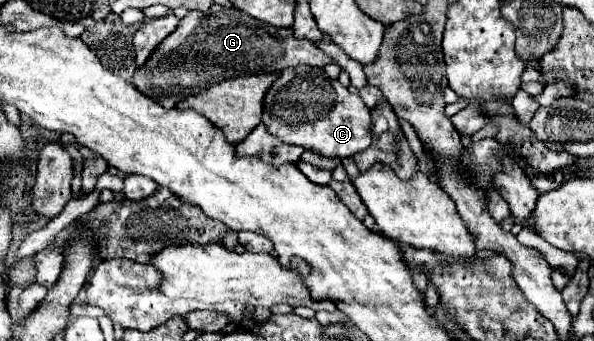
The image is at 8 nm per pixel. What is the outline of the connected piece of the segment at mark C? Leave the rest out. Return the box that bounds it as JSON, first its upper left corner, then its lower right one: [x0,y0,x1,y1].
[261,68,371,158]

